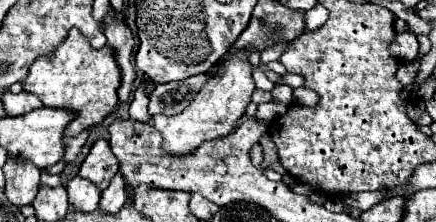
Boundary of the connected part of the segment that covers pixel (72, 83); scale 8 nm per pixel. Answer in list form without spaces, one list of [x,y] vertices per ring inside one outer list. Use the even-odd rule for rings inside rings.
[[[78,28],[68,32],[68,38],[52,54],[42,54],[30,66],[26,80],[22,82],[24,92],[36,94],[48,108],[66,108],[74,114],[74,120],[64,130],[64,136],[78,136],[82,130],[98,124],[116,106],[116,88],[120,86],[120,70],[114,54],[108,46],[96,50],[80,34]]]

